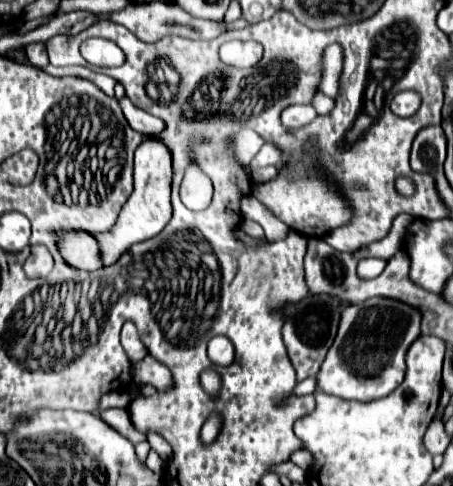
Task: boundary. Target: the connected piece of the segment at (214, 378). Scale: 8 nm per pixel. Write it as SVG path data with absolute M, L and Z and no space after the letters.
M205 369L201 373L201 385L203 385L203 389L205 389L207 395L211 395L211 397L219 395L219 391L221 391L221 385L219 385L221 381L219 379L221 379L219 373L213 371L213 369Z

